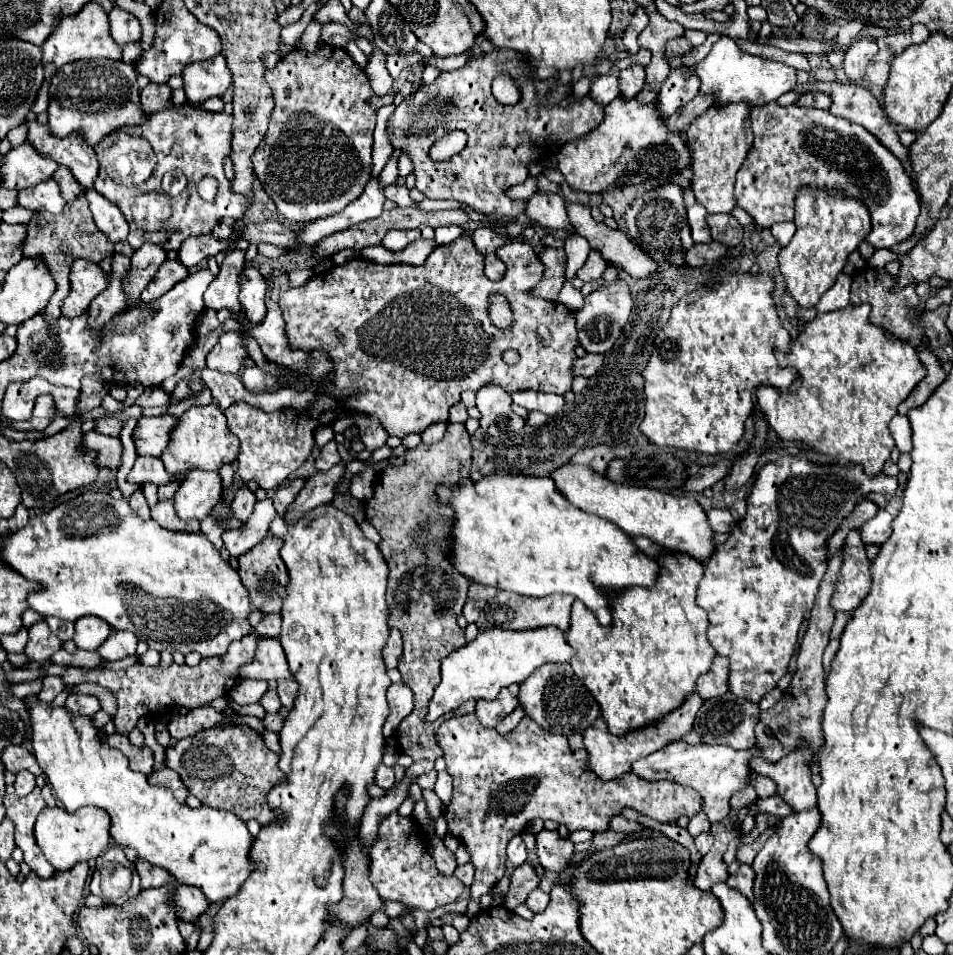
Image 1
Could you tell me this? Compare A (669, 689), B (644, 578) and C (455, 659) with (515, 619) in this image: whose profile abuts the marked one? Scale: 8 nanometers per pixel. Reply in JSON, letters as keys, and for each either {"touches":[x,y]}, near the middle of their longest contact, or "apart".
{"A":{"touches":[569,616]},"B":{"touches":[537,597]},"C":{"touches":[528,628]}}

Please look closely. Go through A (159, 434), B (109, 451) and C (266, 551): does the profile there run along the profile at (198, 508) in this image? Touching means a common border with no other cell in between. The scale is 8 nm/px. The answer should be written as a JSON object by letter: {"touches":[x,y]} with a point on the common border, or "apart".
{"A":"apart","B":"apart","C":"apart"}

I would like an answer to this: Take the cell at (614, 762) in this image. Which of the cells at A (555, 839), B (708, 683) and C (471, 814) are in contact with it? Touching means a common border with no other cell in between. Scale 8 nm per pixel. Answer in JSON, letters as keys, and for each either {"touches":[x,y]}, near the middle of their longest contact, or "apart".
{"A":"apart","B":{"touches":[699,695]},"C":{"touches":[605,778]}}

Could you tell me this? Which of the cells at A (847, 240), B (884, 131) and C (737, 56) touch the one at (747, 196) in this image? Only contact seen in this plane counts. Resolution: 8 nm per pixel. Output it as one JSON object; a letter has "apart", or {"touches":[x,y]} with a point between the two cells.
{"A":{"touches":[843,195]},"B":{"touches":[874,136]},"C":{"touches":[766,103]}}

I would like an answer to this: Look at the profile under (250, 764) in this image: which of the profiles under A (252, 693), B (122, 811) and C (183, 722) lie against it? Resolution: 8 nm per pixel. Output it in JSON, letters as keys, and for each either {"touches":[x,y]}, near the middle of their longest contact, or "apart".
{"A":"apart","B":{"touches":[226,811]},"C":{"touches":[196,733]}}

